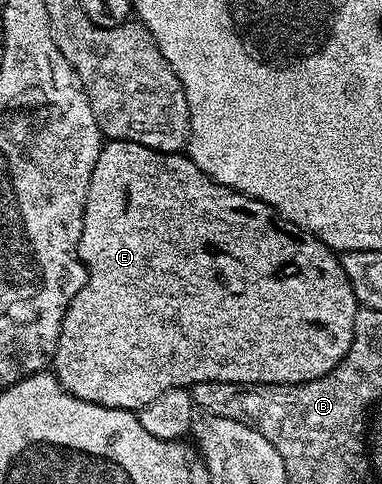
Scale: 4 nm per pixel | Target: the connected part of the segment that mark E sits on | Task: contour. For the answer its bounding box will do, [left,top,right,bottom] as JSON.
[53,140,361,411]

